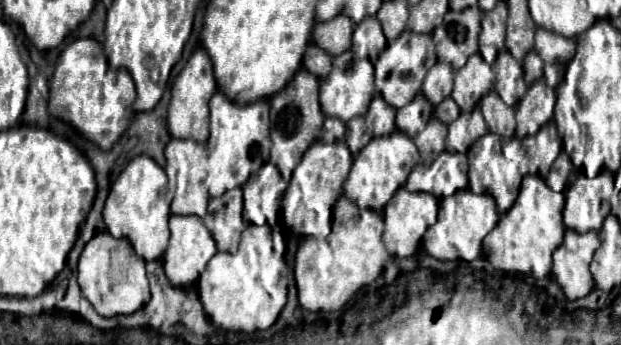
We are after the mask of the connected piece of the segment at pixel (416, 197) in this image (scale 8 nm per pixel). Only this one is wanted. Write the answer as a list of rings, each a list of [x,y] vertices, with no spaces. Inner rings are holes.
[[[399,188],[395,196],[387,202],[385,206],[385,234],[383,242],[389,254],[405,258],[413,256],[425,230],[437,222],[437,210],[439,210],[439,200],[427,192],[409,192],[405,188]]]

